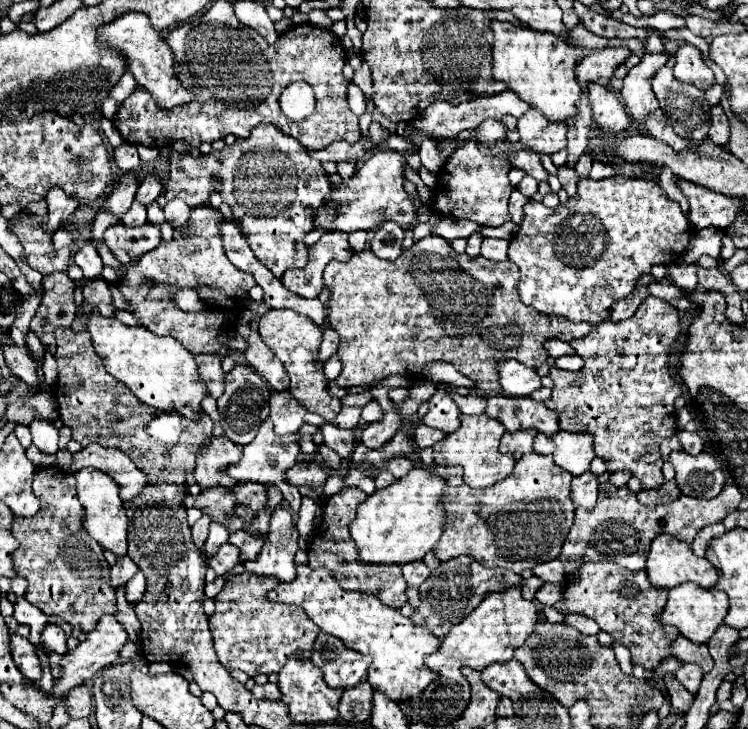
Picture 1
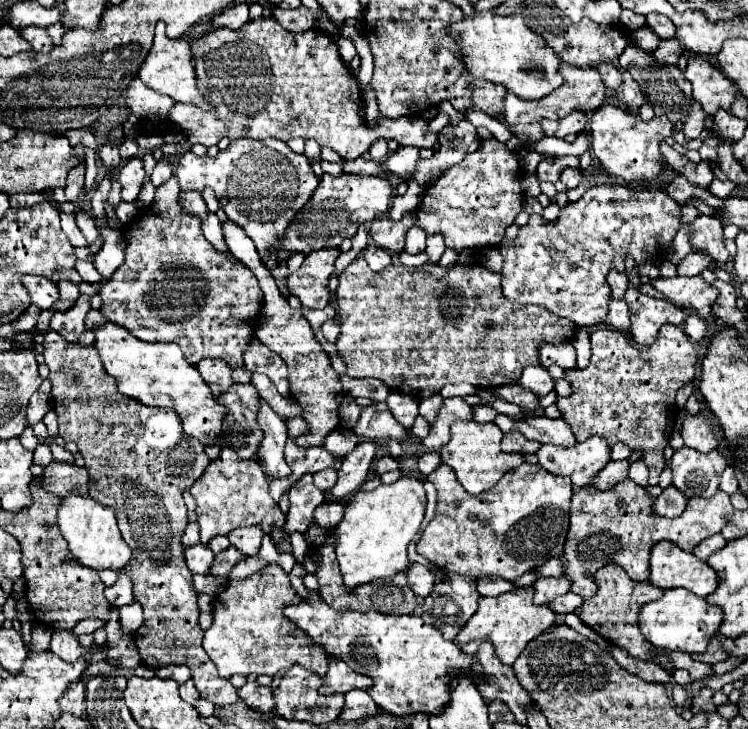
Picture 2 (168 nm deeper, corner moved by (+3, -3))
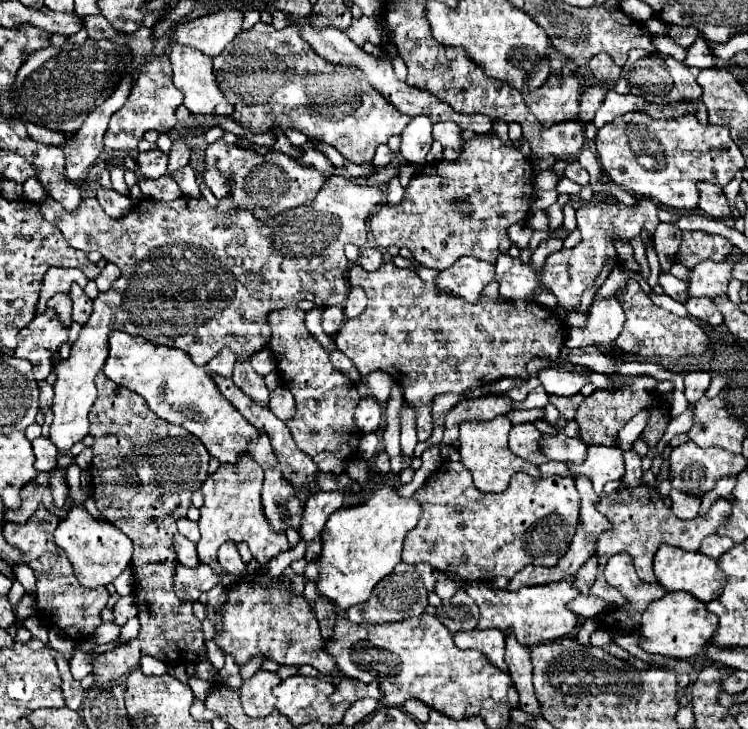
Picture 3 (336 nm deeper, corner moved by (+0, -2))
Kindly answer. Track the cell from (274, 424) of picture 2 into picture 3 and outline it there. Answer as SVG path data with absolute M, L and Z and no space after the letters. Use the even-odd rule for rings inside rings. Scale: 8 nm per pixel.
M240 359L234 363L234 373L232 373L232 381L246 393L252 395L252 399L256 399L258 403L268 405L268 389L264 385L264 377L258 375L252 365L250 359Z

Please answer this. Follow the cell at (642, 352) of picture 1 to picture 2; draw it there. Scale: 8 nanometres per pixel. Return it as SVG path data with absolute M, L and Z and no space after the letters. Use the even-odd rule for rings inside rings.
M663 324L655 342L651 346L639 346L627 332L613 330L607 326L599 326L591 332L591 348L593 356L587 368L583 370L567 370L565 380L571 384L571 396L557 396L557 408L563 414L563 420L571 426L577 440L587 440L591 436L601 436L609 446L623 442L633 452L641 454L641 462L649 468L649 484L659 482L659 474L665 468L663 450L669 444L669 436L675 420L675 392L685 384L693 382L697 368L697 350L695 344L687 338L681 326Z

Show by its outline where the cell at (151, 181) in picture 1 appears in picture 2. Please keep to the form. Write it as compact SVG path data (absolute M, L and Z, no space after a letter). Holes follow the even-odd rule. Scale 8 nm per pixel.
M159 160L157 166L155 166L155 170L153 170L153 174L151 174L151 182L153 182L155 188L159 188L171 176L173 176L173 166L169 162L165 162L165 160Z

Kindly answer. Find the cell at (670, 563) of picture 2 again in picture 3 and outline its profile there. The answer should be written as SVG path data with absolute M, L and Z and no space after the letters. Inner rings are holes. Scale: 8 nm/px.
M662 545L656 555L654 555L654 573L658 583L666 589L666 591L686 591L692 593L696 599L700 599L702 603L708 603L716 597L722 595L722 589L726 585L726 575L720 571L716 559L702 555L702 553L692 553L692 551L684 551L672 545Z

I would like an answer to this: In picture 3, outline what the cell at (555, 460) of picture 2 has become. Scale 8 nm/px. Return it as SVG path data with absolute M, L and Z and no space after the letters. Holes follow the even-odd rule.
M590 445L588 447L588 457L584 463L568 463L572 473L586 475L594 491L600 495L602 487L608 481L618 481L624 477L624 461L622 461L622 451L618 447L604 447L604 445Z

